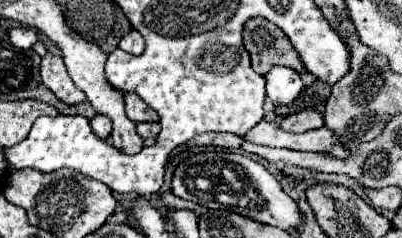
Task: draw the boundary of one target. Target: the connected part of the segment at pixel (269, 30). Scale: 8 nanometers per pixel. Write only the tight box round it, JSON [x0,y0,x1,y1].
[243,18,305,76]

